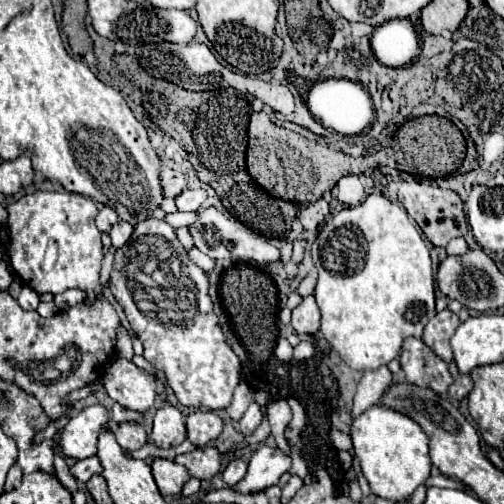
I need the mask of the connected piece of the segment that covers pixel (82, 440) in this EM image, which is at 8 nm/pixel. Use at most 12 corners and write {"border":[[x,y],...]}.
{"border":[[90,406],[58,434],[64,456],[96,454],[98,434],[110,426],[108,410]]}

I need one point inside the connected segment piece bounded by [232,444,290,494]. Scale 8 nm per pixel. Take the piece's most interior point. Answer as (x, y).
(267, 464)

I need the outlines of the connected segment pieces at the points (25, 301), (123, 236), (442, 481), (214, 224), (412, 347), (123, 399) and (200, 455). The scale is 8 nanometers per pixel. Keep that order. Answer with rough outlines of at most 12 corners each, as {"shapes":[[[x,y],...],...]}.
{"shapes":[[[24,286],[18,304],[24,310],[36,310],[38,294]],[[120,220],[110,230],[112,246],[120,248],[130,240],[134,226]],[[442,474],[430,476],[427,487],[452,488],[469,491],[462,482]],[[212,206],[188,226],[214,260],[264,268],[280,260],[268,237]],[[406,338],[400,364],[406,380],[446,394],[448,364],[420,338]],[[116,356],[104,388],[124,408],[146,412],[156,398],[154,374]],[[214,446],[174,458],[190,476],[210,480],[222,464]]]}

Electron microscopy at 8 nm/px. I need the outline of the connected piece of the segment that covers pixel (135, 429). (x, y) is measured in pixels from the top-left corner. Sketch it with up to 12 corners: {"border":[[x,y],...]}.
{"border":[[140,422],[114,426],[116,442],[128,452],[146,444]]}

